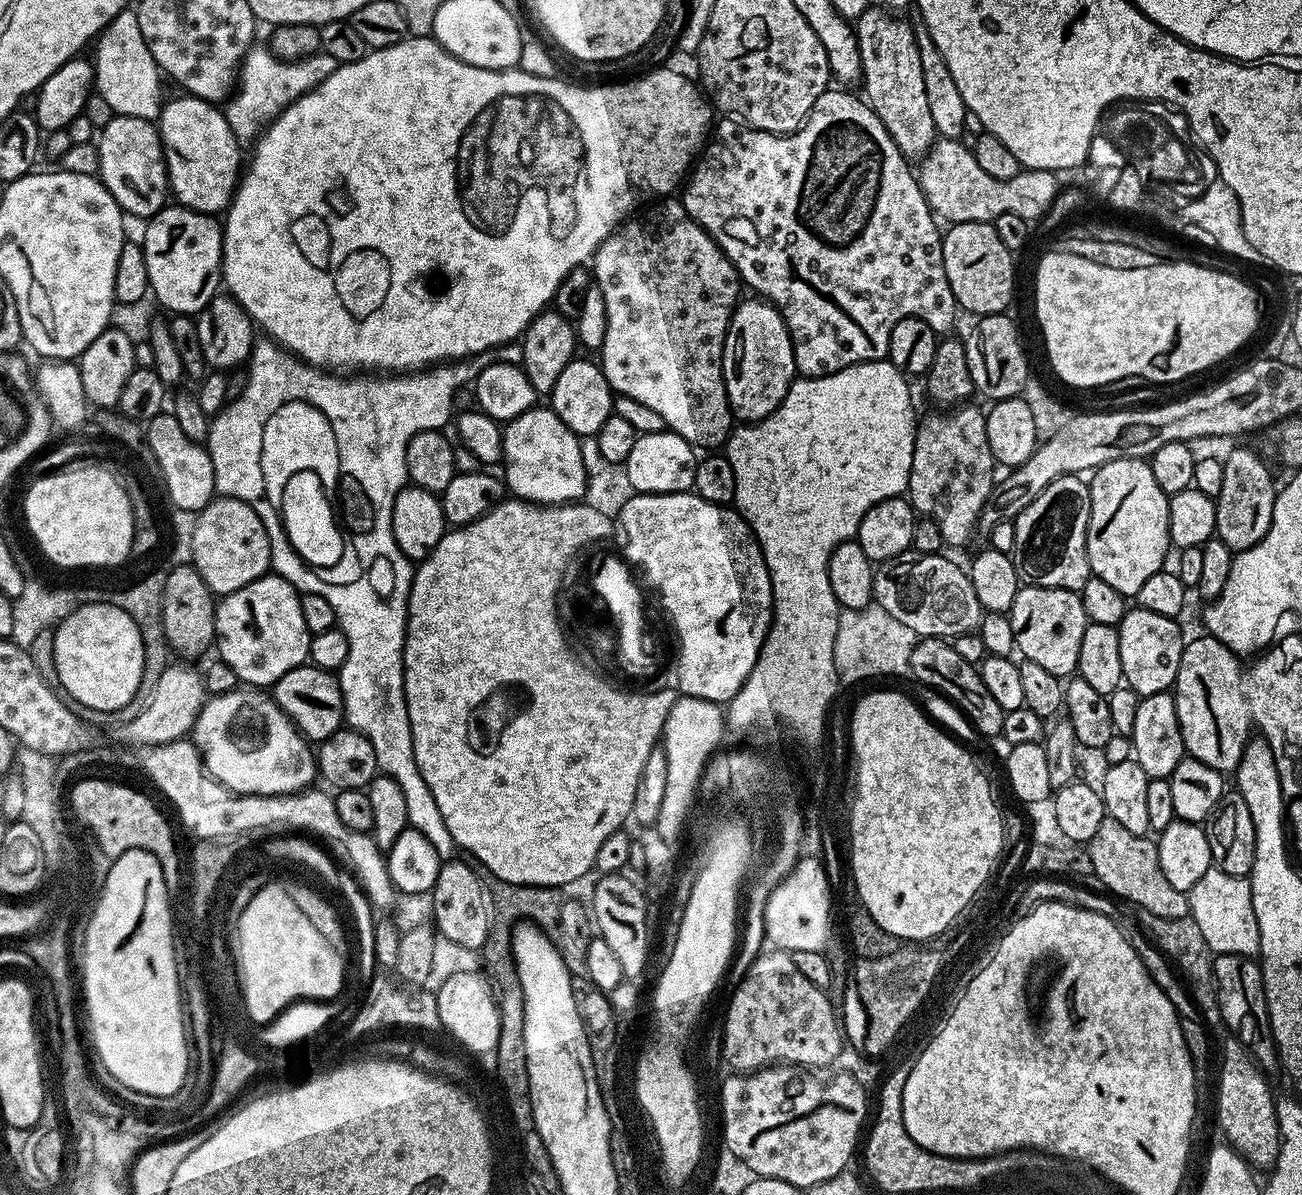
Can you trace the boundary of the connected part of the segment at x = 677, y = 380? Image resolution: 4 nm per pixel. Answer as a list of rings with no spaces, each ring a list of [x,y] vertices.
[[[664,198],[645,207],[635,218],[625,220],[615,232],[611,232],[600,243],[596,253],[592,255],[590,271],[595,284],[602,290],[602,298],[606,298],[606,338],[604,344],[598,349],[598,360],[613,393],[634,398],[634,402],[642,402],[642,406],[650,406],[650,410],[662,414],[665,429],[676,432],[697,449],[708,448],[711,444],[723,445],[728,439],[728,433],[734,427],[734,417],[728,408],[720,363],[728,323],[742,296],[740,293],[742,281],[739,274],[736,273],[735,266],[730,262],[730,258],[726,258],[720,245],[716,244],[712,235],[684,209],[683,203],[679,199]]]

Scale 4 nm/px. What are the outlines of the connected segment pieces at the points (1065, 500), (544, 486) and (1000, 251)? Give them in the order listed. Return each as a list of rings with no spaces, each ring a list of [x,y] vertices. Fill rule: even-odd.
[[[1079,475],[1060,476],[1017,514],[1014,521],[1014,546],[1011,550],[1014,570],[1021,585],[1061,588],[1080,592],[1086,586],[1090,569],[1086,554],[1086,534],[1090,522],[1092,489]]]
[[[537,406],[518,414],[518,418],[507,421],[502,428],[502,479],[507,491],[513,497],[529,501],[534,504],[566,504],[581,499],[586,490],[586,470],[582,466],[581,437],[575,436],[564,425],[562,418],[554,414],[551,407]]]
[[[962,222],[953,224],[943,233],[944,265],[950,290],[957,305],[977,317],[1003,313],[1012,300],[1016,288],[1016,268],[1012,265],[1014,253],[998,238],[998,230],[992,222]]]

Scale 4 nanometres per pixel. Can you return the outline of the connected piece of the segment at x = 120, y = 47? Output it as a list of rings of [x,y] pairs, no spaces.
[[[125,10],[108,23],[95,41],[94,88],[106,100],[110,110],[118,116],[146,118],[159,121],[162,99],[160,100],[160,80],[162,73],[142,38],[142,26],[138,26],[135,11]]]

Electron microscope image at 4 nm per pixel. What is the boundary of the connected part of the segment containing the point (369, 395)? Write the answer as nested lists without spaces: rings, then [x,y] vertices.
[[[260,338],[255,341],[250,357],[250,383],[246,385],[246,391],[242,398],[231,401],[227,406],[220,409],[211,417],[208,429],[206,447],[212,465],[214,466],[214,482],[219,495],[233,496],[242,502],[246,502],[262,518],[262,526],[266,526],[266,534],[270,538],[270,550],[272,551],[272,568],[275,575],[286,578],[301,593],[322,594],[330,606],[334,606],[338,626],[346,634],[350,642],[350,654],[346,662],[341,666],[338,679],[340,689],[344,695],[344,719],[347,727],[356,729],[366,738],[370,738],[370,746],[374,746],[374,754],[378,758],[378,769],[383,775],[394,778],[398,786],[402,786],[402,795],[406,798],[406,814],[411,827],[418,829],[426,838],[430,838],[430,846],[438,850],[441,858],[453,855],[454,845],[450,830],[446,830],[446,822],[442,822],[442,813],[438,810],[438,802],[434,802],[434,794],[426,786],[422,774],[416,765],[414,750],[412,749],[412,731],[410,730],[410,718],[408,707],[404,697],[404,627],[408,624],[408,595],[412,585],[413,565],[398,550],[398,542],[392,533],[392,511],[394,510],[394,498],[405,487],[408,480],[406,470],[406,446],[414,434],[426,430],[440,430],[444,423],[451,421],[454,416],[452,409],[452,393],[464,385],[471,385],[476,375],[490,363],[493,363],[492,352],[483,352],[466,360],[445,362],[439,366],[433,366],[427,370],[410,372],[407,374],[352,374],[349,380],[343,380],[343,375],[333,374],[328,370],[316,368],[313,364],[305,364],[304,361],[293,356],[291,352],[284,351],[274,340]]]

